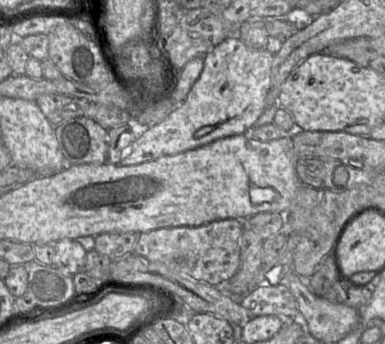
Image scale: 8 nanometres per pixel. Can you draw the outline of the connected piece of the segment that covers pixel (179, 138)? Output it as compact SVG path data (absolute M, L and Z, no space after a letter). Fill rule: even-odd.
M233 35L206 53L203 60L202 73L185 100L164 120L137 137L123 154L120 165L136 165L179 154L221 138L245 134L254 127L268 106L273 47L254 49Z

